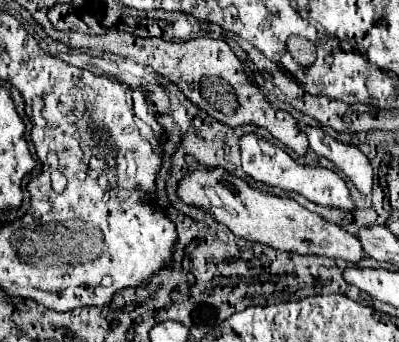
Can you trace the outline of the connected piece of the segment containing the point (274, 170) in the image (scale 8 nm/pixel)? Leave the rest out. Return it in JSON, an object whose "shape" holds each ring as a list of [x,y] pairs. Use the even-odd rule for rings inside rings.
{"shape":[[[243,134],[239,140],[241,146],[241,166],[247,176],[251,176],[257,182],[265,182],[269,186],[277,186],[283,190],[293,190],[305,196],[307,200],[321,204],[321,206],[331,206],[331,208],[341,208],[341,210],[353,210],[353,202],[349,196],[349,190],[339,174],[327,168],[315,168],[315,166],[303,166],[297,164],[287,152],[283,152],[279,146],[271,144],[265,138],[259,138],[257,134]]]}

